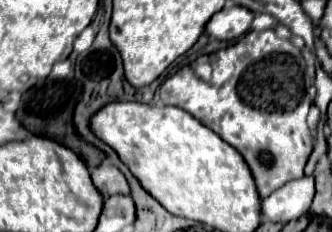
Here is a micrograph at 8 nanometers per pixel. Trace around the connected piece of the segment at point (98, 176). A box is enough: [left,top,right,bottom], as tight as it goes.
[90,162,130,200]

